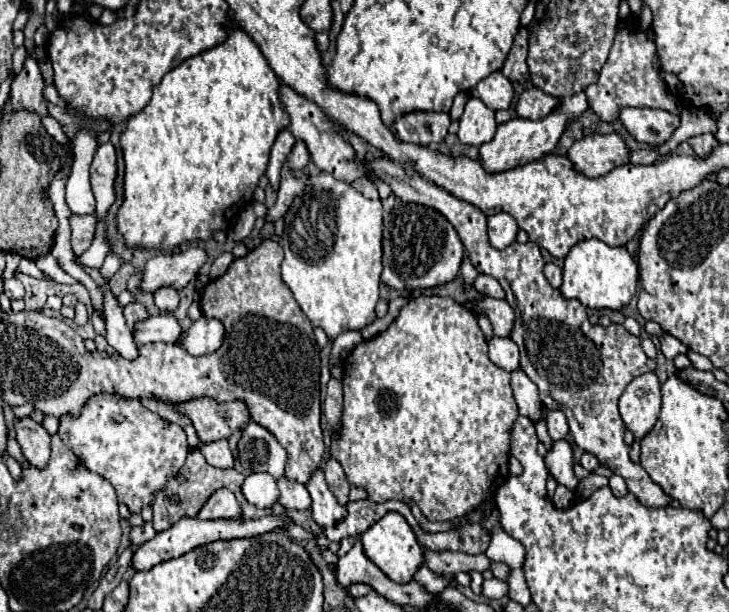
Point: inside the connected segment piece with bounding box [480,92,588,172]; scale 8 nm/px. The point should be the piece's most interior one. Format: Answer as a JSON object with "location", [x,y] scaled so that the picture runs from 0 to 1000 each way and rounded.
{"location":[709,232]}

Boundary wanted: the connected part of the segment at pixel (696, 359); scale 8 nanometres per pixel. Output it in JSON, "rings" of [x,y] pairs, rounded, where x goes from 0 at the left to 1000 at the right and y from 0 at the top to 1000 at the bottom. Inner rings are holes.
{"rings":[[[944,572],[944,585],[949,588],[949,598],[952,598],[952,601],[957,601],[957,605],[977,605],[977,592],[974,592],[968,582],[963,582],[963,578],[957,578],[957,575]]]}

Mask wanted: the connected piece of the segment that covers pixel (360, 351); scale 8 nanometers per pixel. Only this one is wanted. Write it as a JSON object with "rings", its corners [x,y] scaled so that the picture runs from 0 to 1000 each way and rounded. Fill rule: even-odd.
{"rings":[[[573,484],[562,490],[546,513],[546,520],[532,533],[532,539],[521,542],[519,549],[494,559],[472,588],[472,673],[469,673],[469,703],[466,716],[455,722],[455,748],[461,748],[483,794],[497,794],[505,801],[508,817],[527,820],[527,817],[568,817],[579,840],[590,853],[609,853],[628,843],[639,843],[642,837],[653,833],[661,820],[678,814],[680,797],[697,784],[697,712],[702,690],[711,680],[708,657],[700,634],[700,608],[686,605],[669,588],[669,562],[664,546],[653,526],[653,516],[634,497],[623,493],[620,487],[604,484]]]}

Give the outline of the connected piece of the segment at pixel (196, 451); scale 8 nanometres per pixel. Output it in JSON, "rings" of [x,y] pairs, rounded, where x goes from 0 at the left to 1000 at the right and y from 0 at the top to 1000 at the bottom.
{"rings":[[[263,732],[258,739],[258,748],[255,748],[252,761],[247,765],[247,771],[230,784],[230,791],[214,807],[214,814],[209,820],[209,830],[211,830],[211,863],[214,863],[214,869],[230,866],[239,853],[244,853],[252,843],[269,843],[274,837],[274,830],[283,824],[283,817],[299,797],[305,797],[305,794],[313,797],[313,801],[318,801],[321,810],[326,814],[326,820],[332,827],[332,846],[357,846],[357,843],[370,840],[370,833],[354,833],[351,827],[346,827],[346,824],[337,820],[337,814],[332,810],[332,788],[335,788],[335,778],[329,771],[313,775],[313,768],[299,768],[299,765],[288,761],[280,752],[280,742],[274,739],[274,732]]]}

